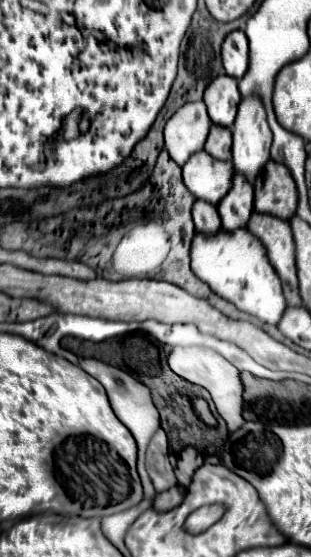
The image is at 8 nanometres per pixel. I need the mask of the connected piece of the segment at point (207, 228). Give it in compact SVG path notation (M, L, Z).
M202 199L194 201L192 219L194 219L196 231L212 235L212 233L216 233L220 229L220 215L216 211L216 205L212 205L208 201L202 201Z

